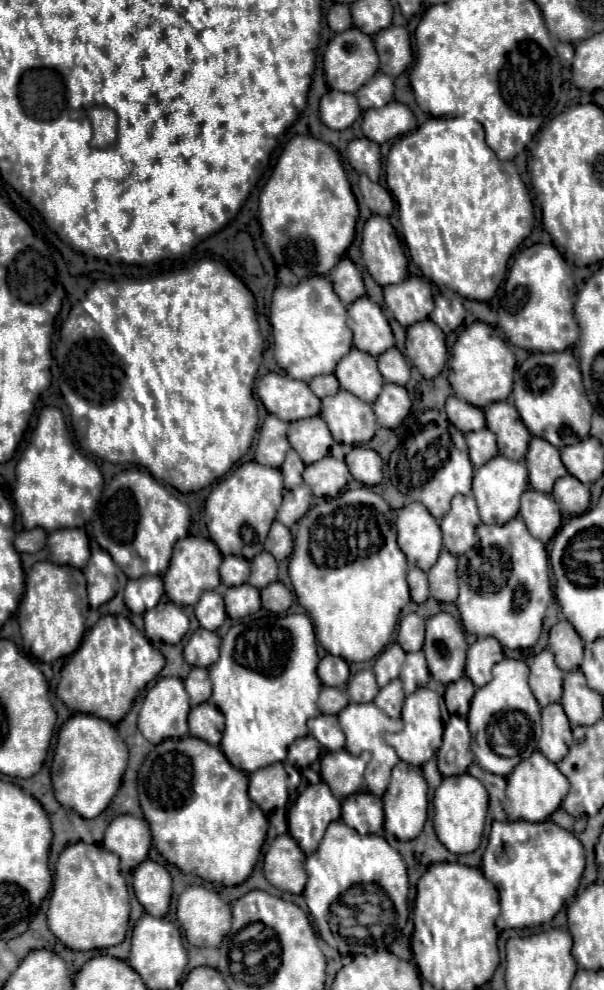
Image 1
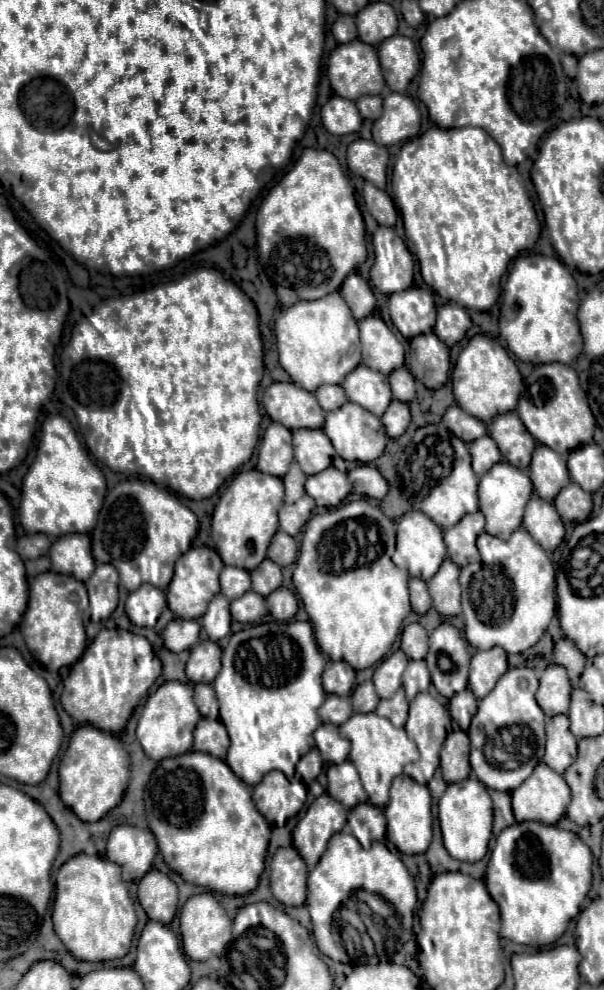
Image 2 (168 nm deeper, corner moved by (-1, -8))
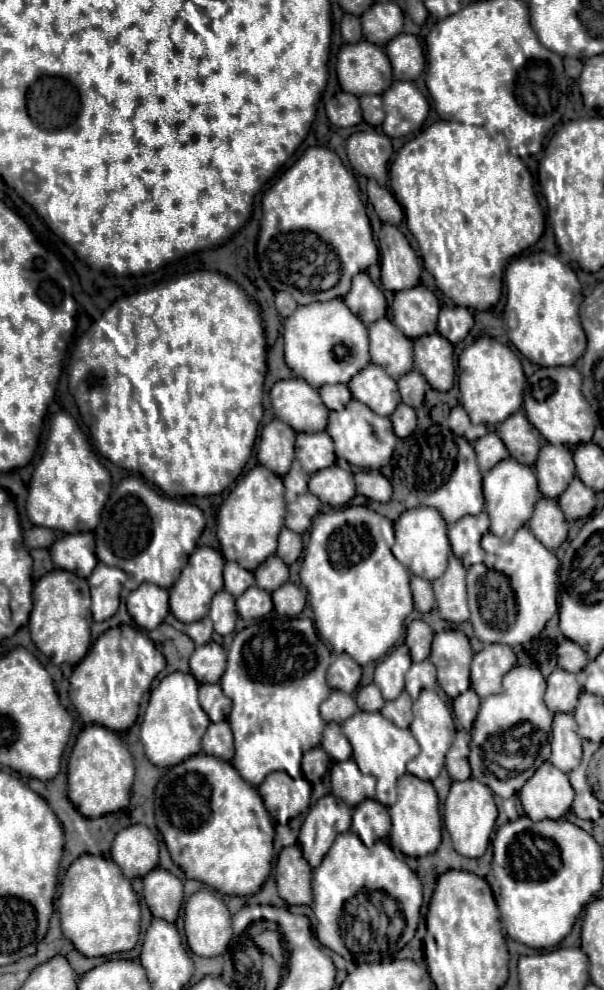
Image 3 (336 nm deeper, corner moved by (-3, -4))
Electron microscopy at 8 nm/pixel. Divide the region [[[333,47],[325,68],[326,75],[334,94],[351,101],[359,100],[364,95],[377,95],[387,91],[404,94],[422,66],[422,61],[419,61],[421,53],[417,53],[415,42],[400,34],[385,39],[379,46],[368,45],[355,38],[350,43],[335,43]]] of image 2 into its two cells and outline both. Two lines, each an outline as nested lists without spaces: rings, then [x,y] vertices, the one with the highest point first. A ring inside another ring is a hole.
[[[392,35],[376,46],[387,91],[404,94],[422,66],[418,47],[410,37]]]
[[[355,38],[350,43],[335,43],[333,47],[325,71],[334,94],[340,95],[344,99],[356,101],[364,95],[387,93],[376,46],[368,45],[368,43],[361,42],[359,38]]]

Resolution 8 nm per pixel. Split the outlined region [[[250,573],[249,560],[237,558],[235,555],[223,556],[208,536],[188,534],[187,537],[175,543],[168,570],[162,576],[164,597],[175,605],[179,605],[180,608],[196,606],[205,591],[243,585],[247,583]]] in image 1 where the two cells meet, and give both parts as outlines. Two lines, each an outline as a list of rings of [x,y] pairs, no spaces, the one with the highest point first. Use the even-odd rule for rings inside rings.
[[[188,534],[187,537],[180,539],[173,548],[168,570],[162,576],[165,599],[179,605],[180,608],[196,606],[205,591],[220,589],[219,568],[222,560],[223,555],[208,536]]]
[[[235,555],[223,556],[219,568],[222,589],[247,583],[250,573],[251,564],[249,560],[237,558]]]

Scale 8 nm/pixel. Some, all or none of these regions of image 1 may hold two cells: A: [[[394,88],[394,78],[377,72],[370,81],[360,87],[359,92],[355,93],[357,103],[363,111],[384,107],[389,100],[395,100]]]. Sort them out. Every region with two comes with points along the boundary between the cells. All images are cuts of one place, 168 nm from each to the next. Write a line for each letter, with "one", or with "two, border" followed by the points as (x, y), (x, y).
A: one

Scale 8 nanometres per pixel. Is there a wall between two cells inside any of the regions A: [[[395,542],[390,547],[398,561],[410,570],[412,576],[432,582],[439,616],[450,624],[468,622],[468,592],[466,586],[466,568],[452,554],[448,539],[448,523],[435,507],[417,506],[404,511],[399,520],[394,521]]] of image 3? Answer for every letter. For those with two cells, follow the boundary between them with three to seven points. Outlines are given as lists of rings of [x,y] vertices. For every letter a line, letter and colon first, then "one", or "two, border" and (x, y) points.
A: two, border (451, 553), (443, 573), (431, 581)

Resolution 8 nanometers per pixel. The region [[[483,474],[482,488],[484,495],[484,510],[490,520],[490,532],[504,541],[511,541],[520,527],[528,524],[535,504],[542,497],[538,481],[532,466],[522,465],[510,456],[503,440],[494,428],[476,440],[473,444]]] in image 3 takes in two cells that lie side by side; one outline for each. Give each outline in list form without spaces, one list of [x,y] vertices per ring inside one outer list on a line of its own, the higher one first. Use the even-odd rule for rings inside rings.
[[[494,428],[489,429],[487,434],[476,440],[473,444],[482,474],[486,474],[495,464],[503,462],[503,459],[508,459],[510,453],[507,447],[504,446],[503,440],[499,437]]]
[[[510,456],[483,475],[484,510],[490,520],[490,532],[504,541],[511,541],[520,527],[528,524],[535,504],[542,497],[532,466],[522,465]]]

